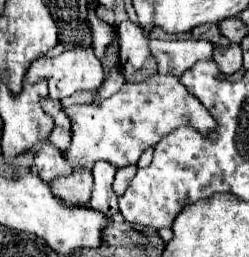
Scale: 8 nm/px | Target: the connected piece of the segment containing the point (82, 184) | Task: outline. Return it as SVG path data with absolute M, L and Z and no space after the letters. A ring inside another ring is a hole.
M88 167L72 169L70 175L54 179L52 187L54 187L54 195L58 195L70 207L88 203L92 189L92 169Z

